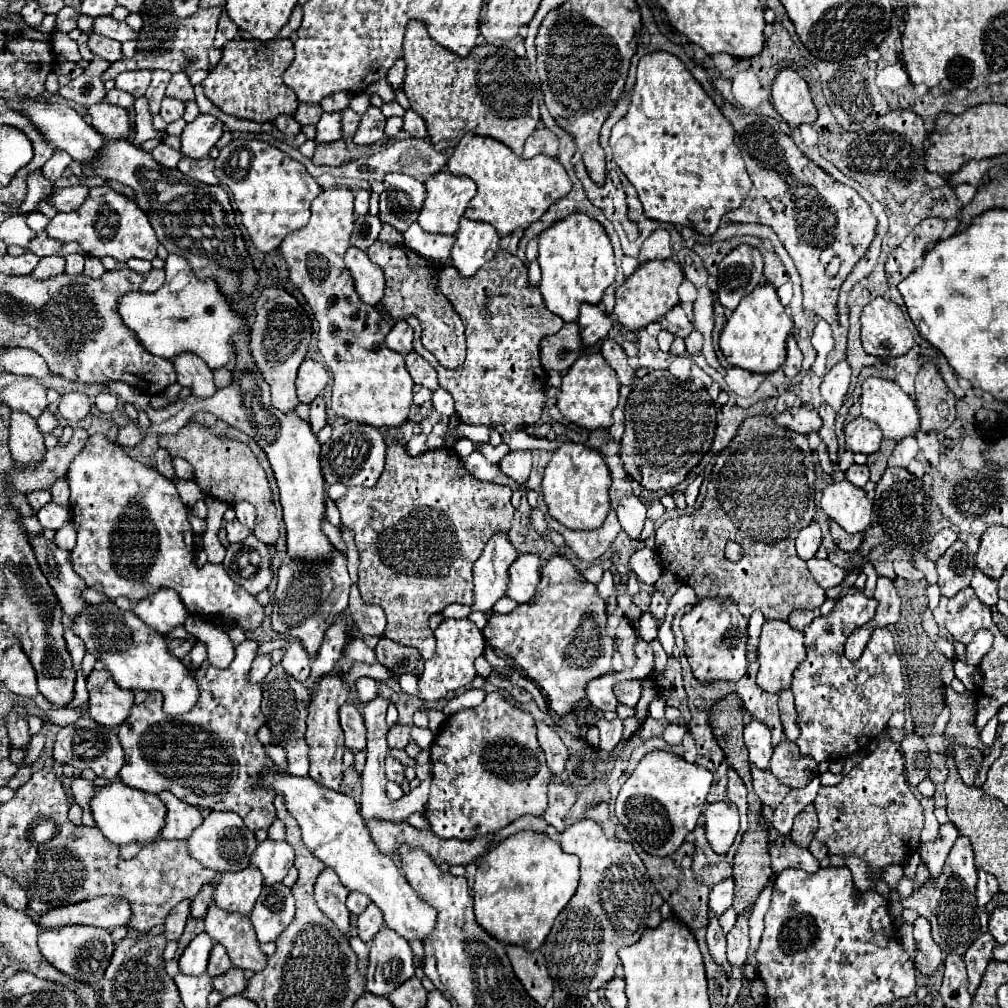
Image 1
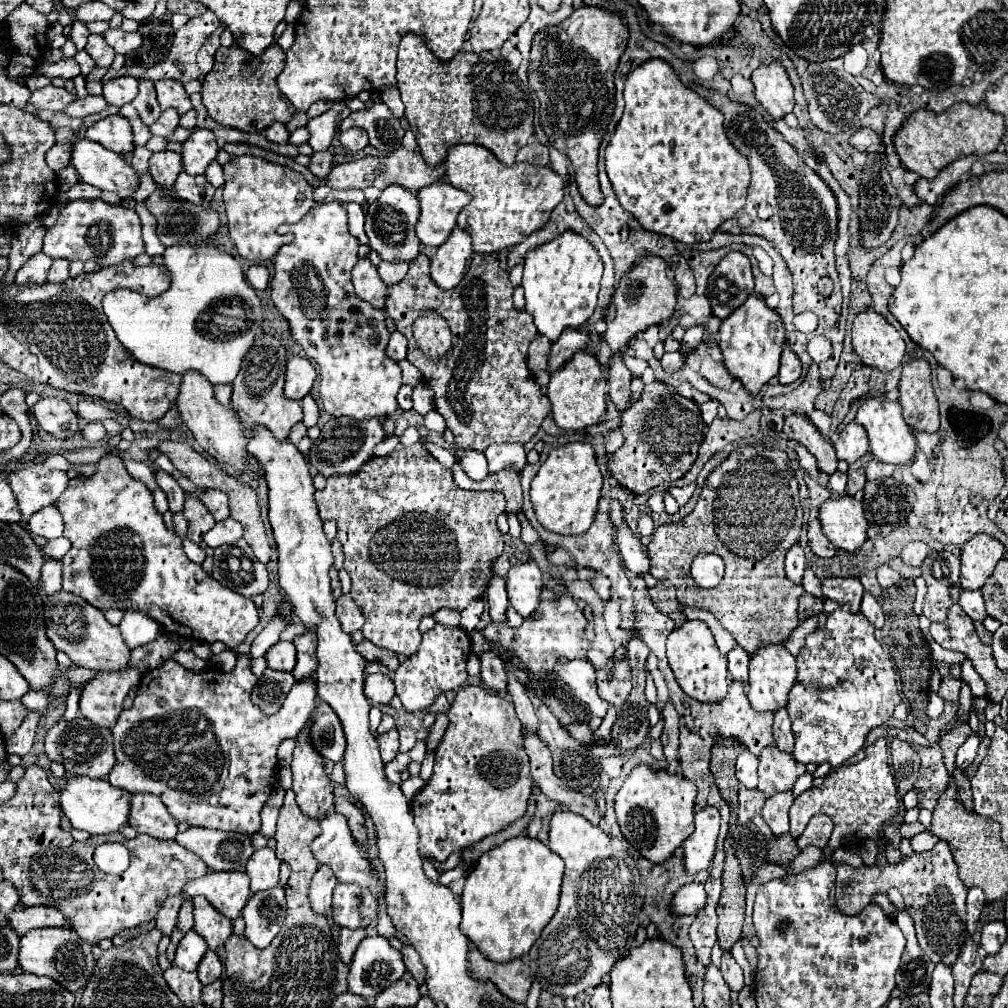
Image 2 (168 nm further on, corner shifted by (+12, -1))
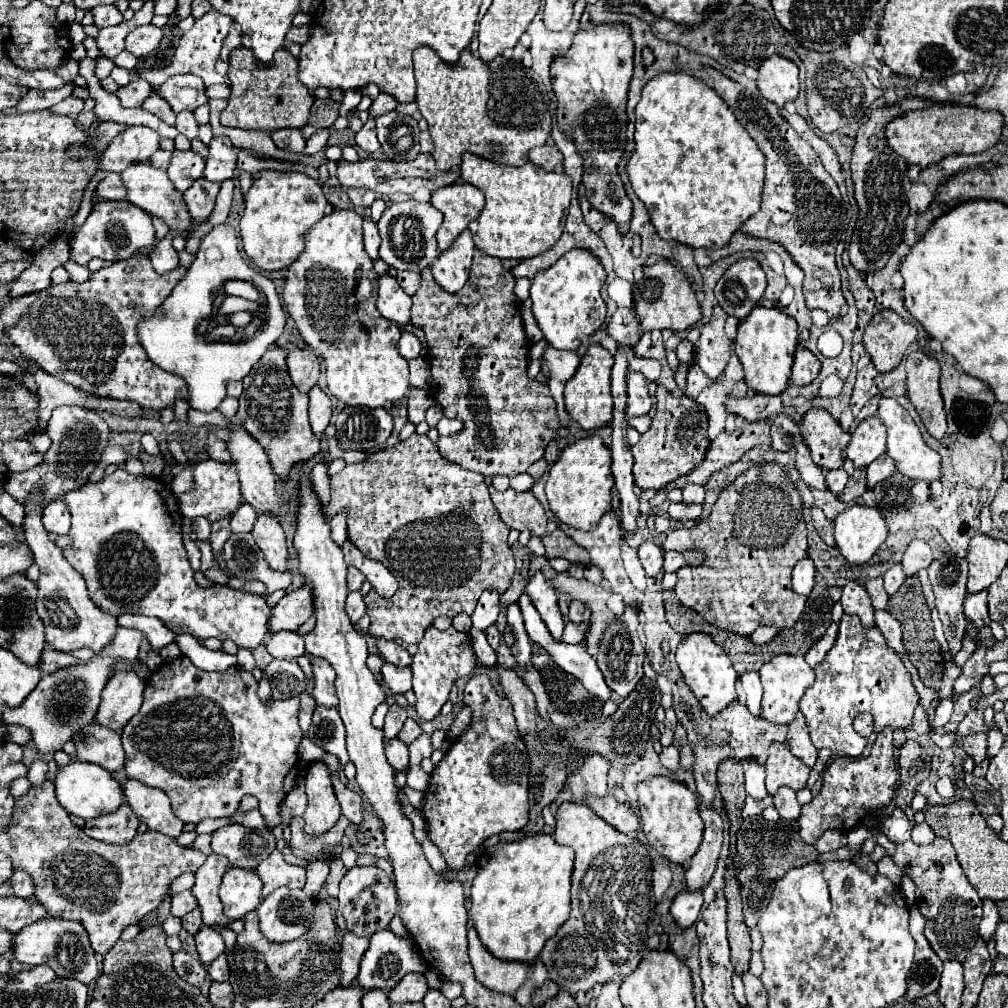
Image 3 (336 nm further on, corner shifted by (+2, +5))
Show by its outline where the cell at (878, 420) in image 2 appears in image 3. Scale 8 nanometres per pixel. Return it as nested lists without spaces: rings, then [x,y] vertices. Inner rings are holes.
[[[882,397],[880,399],[880,407],[878,407],[878,417],[886,425],[886,429],[888,429],[886,453],[896,461],[898,471],[904,473],[904,475],[908,475],[910,479],[924,479],[928,483],[932,483],[934,479],[938,479],[940,477],[940,455],[926,445],[926,441],[922,439],[920,429],[912,421],[910,413],[896,399]]]

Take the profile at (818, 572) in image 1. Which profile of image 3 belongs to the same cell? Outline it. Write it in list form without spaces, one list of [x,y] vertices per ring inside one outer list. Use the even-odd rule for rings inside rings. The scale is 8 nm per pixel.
[[[850,579],[844,589],[842,589],[842,599],[840,599],[844,613],[854,613],[860,617],[864,627],[872,627],[874,625],[874,607],[870,603],[868,591],[862,583],[858,583],[856,579]]]

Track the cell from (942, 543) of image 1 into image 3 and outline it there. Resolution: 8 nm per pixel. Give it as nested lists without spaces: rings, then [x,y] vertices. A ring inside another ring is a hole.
[[[914,539],[906,553],[904,553],[904,559],[902,559],[902,569],[906,575],[916,575],[920,569],[926,569],[930,563],[932,563],[932,549],[926,541],[920,541],[920,539]]]

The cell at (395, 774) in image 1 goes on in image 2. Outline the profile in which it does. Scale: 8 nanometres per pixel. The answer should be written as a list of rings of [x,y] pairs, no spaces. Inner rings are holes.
[[[398,753],[392,763],[386,763],[386,765],[384,765],[384,771],[386,771],[388,781],[400,783],[400,775],[402,775],[402,771],[408,767],[410,761],[412,761],[412,759],[410,759],[408,753]]]

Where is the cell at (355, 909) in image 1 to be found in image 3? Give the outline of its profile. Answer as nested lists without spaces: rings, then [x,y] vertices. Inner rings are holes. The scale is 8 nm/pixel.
[[[374,865],[368,867],[352,867],[346,871],[344,879],[340,881],[340,895],[338,895],[338,909],[336,909],[336,925],[342,931],[352,931],[356,935],[372,935],[380,929],[388,929],[388,923],[396,909],[396,889],[394,883]]]

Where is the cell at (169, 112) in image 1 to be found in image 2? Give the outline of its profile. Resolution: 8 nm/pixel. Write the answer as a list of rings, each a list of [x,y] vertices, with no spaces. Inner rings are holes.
[[[164,111],[164,113],[160,115],[160,119],[158,119],[156,123],[150,125],[150,131],[152,131],[152,135],[170,137],[170,135],[176,131],[178,123],[180,123],[180,115],[178,115],[178,111]]]

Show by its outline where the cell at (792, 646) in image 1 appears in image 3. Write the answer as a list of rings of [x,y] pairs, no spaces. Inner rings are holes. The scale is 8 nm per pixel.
[[[782,653],[778,657],[772,657],[766,665],[760,669],[762,685],[764,685],[764,697],[762,697],[762,717],[772,723],[790,723],[794,715],[798,713],[798,701],[804,695],[804,691],[814,683],[814,671],[804,661],[804,657],[794,657],[788,653]]]

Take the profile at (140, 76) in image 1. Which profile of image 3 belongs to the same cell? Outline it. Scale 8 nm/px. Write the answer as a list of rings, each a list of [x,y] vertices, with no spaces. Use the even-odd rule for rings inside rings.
[[[134,77],[128,85],[124,85],[116,91],[116,97],[120,99],[120,103],[124,107],[138,107],[144,103],[144,99],[150,95],[150,91],[152,91],[152,85],[146,79]]]

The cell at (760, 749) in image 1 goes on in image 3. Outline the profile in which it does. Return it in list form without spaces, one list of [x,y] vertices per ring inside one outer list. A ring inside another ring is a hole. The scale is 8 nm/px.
[[[746,759],[742,765],[746,773],[746,793],[756,799],[764,799],[768,795],[764,789],[764,765],[756,763],[754,759]]]

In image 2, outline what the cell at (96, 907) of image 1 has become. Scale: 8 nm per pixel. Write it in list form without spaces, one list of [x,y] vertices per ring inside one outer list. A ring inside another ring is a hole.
[[[24,907],[8,913],[8,923],[22,937],[38,927],[64,927],[64,917],[50,907]]]

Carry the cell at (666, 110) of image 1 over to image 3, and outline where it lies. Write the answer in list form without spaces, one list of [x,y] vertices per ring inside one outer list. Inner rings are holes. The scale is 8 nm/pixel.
[[[660,71],[644,85],[642,99],[636,105],[634,151],[628,159],[626,171],[634,193],[650,213],[656,233],[662,239],[674,239],[690,247],[724,247],[732,233],[760,209],[764,185],[762,151],[714,89],[702,79],[680,71]]]

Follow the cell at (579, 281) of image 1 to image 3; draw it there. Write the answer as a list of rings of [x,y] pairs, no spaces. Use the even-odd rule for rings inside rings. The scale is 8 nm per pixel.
[[[570,249],[550,269],[536,273],[530,287],[532,311],[552,347],[576,351],[582,345],[582,337],[592,335],[604,323],[606,303],[600,297],[604,281],[606,271],[600,259],[586,249]]]

